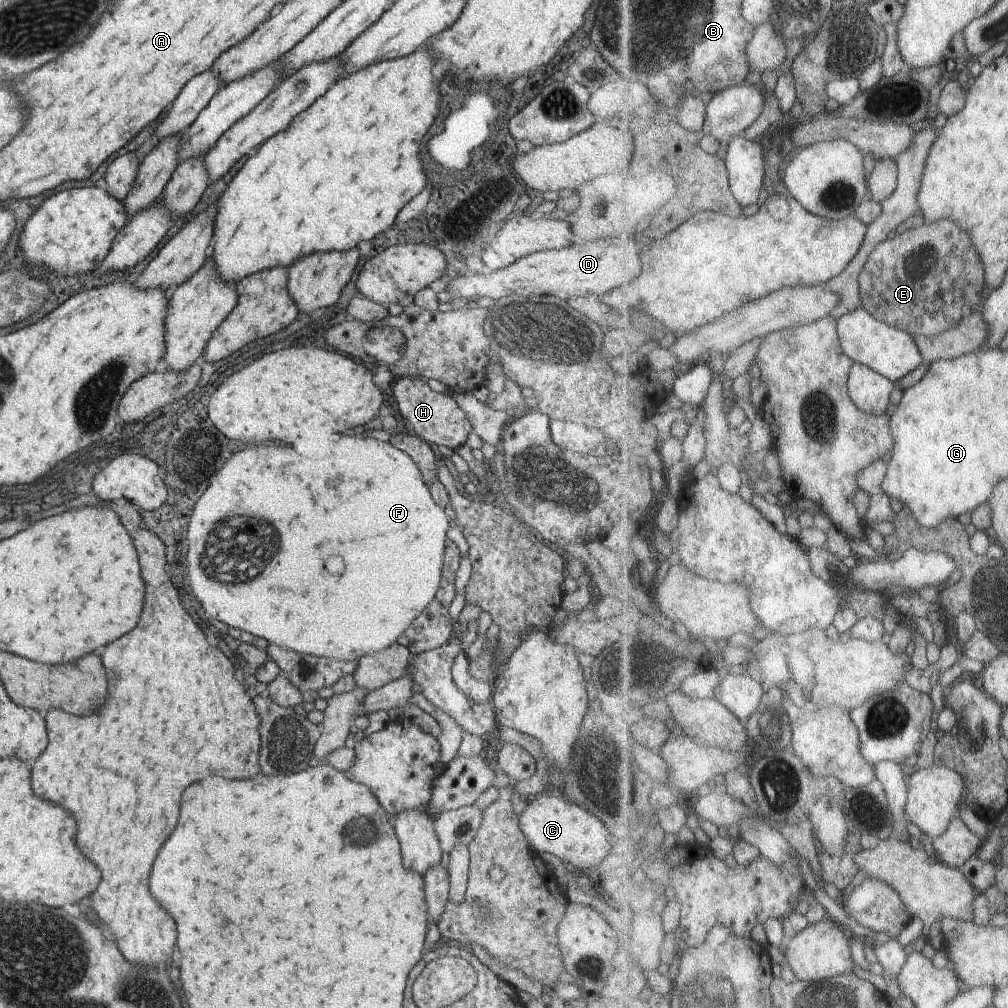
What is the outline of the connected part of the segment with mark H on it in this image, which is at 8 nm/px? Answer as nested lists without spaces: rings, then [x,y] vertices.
[[[409,377],[398,378],[392,390],[395,408],[391,424],[407,429],[433,448],[444,446],[454,450],[467,442],[472,426],[451,394],[432,391],[423,379]]]

